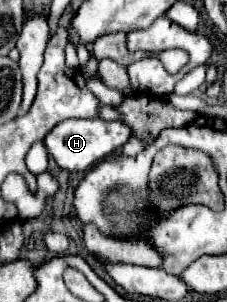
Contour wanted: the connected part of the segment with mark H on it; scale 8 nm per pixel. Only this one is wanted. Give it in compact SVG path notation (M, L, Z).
M72 118L56 124L46 134L44 146L60 168L70 172L82 172L82 170L88 170L94 162L106 158L110 152L116 152L118 148L122 148L130 136L132 136L132 130L122 122L106 122L100 118L90 118L90 120Z

